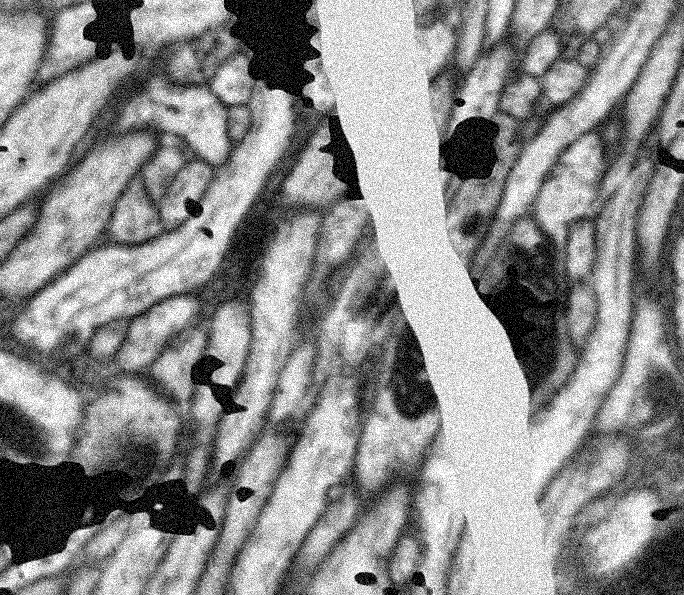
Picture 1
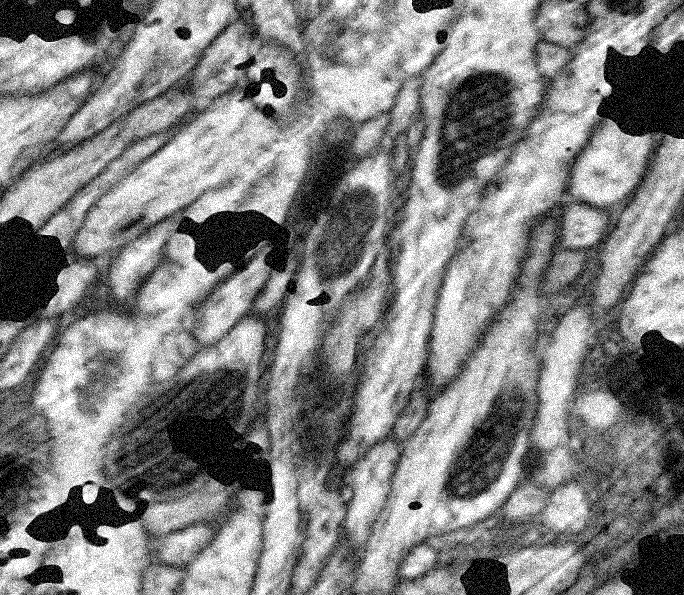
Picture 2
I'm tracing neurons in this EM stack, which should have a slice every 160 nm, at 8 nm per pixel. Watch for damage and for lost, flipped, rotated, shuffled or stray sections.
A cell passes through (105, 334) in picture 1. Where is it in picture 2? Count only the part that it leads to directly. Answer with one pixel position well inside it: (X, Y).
(179, 351)

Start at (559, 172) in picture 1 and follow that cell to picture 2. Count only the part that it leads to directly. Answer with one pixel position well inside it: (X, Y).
(612, 166)

